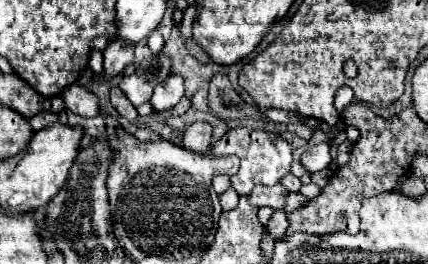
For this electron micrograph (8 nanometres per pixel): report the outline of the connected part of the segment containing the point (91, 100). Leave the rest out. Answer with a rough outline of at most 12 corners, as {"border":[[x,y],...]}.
{"border":[[79,84],[65,88],[65,108],[95,116],[97,96]]}

